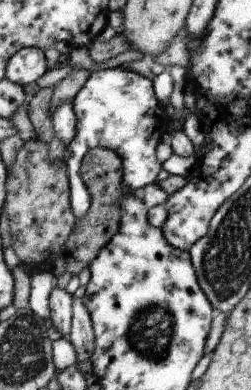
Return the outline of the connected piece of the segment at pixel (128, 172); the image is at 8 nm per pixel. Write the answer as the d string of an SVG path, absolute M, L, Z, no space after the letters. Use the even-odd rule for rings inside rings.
M117 67L92 73L83 89L74 97L74 108L77 114L77 135L68 145L64 161L70 177L70 195L72 208L76 217L83 219L92 207L92 193L83 181L81 166L83 158L91 149L100 147L115 150L120 156L121 187L123 191L140 190L142 187L159 182L159 172L164 171L163 162L159 159L160 141L170 137L171 116L154 90L154 80L136 73L127 67Z

